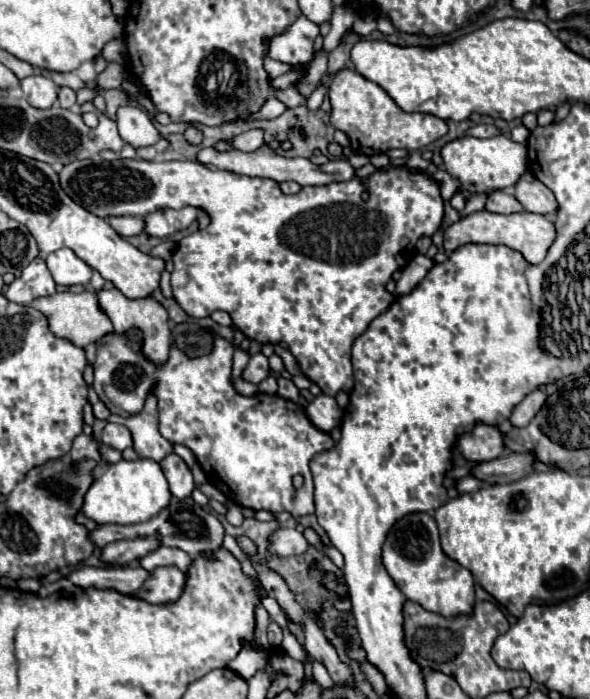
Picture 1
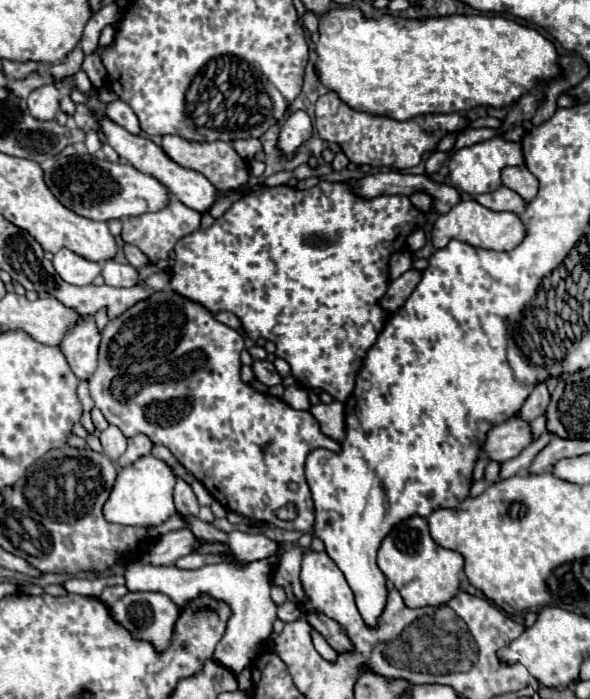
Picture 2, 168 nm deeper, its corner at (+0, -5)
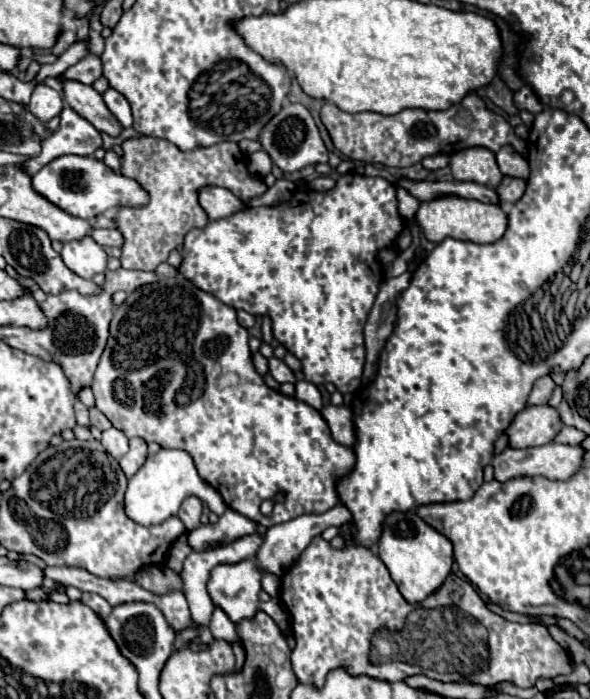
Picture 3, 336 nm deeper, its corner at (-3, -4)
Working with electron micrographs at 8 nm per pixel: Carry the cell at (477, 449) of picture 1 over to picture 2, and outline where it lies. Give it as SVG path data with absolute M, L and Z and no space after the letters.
M512 416L510 420L494 426L488 432L484 450L490 456L490 460L506 462L518 456L532 442L534 442L534 436L530 430L530 422L522 420L520 416Z

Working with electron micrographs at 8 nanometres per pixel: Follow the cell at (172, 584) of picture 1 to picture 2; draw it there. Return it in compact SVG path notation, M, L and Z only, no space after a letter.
M132 592L130 598L126 594L110 608L110 616L118 624L122 624L136 640L146 640L154 644L156 652L164 652L170 646L178 614L180 614L180 608L168 596L158 592Z

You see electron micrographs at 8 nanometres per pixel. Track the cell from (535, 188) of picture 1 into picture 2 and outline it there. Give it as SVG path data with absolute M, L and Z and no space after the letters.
M506 166L502 170L502 184L518 192L526 202L538 194L538 180L526 166Z

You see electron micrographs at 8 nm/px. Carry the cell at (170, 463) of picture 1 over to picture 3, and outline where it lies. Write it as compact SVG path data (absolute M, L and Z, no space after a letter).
M187 497L183 503L181 503L181 509L179 509L179 519L185 523L187 531L191 531L193 527L197 527L201 521L201 499L199 497Z

